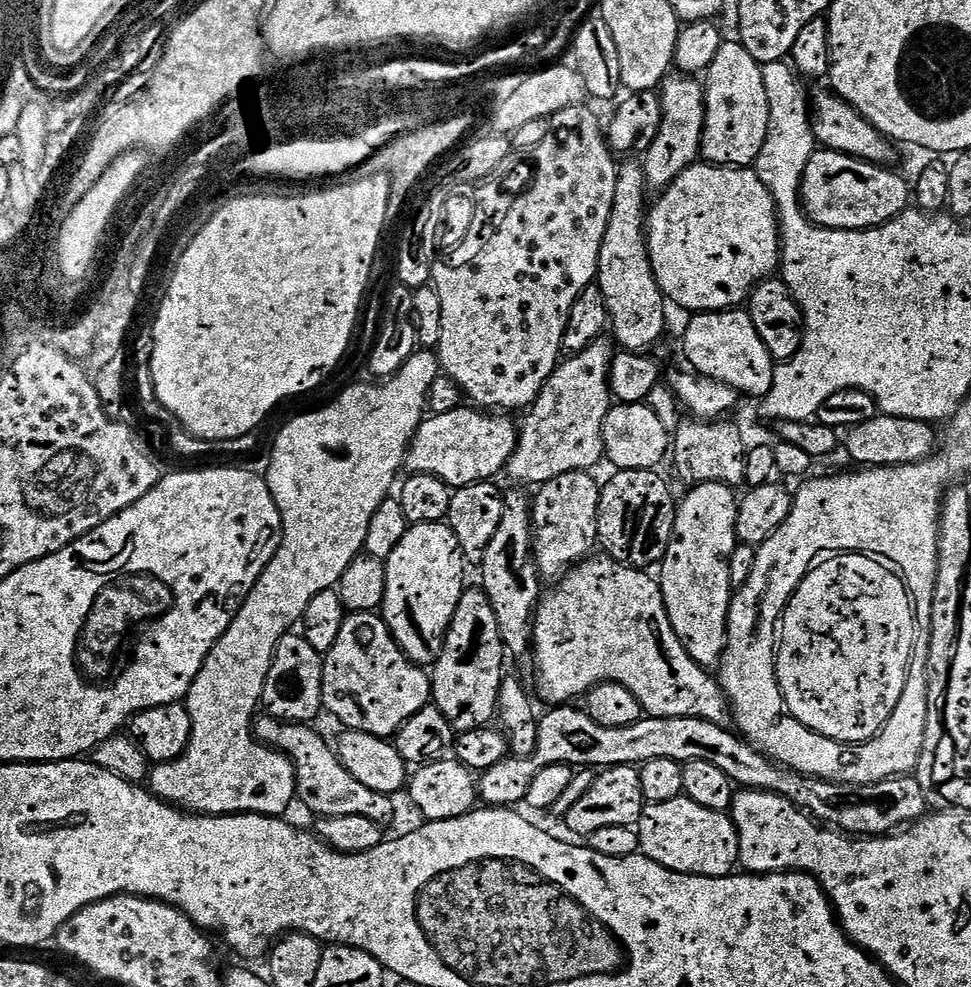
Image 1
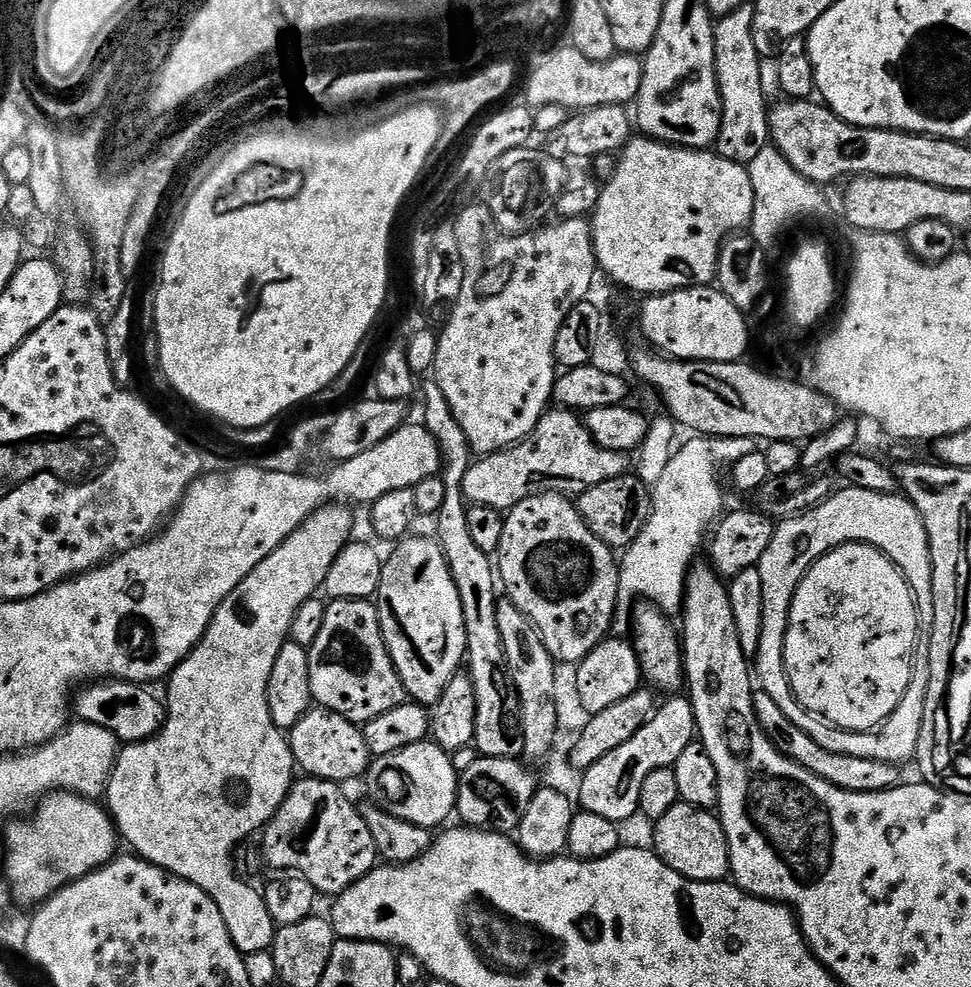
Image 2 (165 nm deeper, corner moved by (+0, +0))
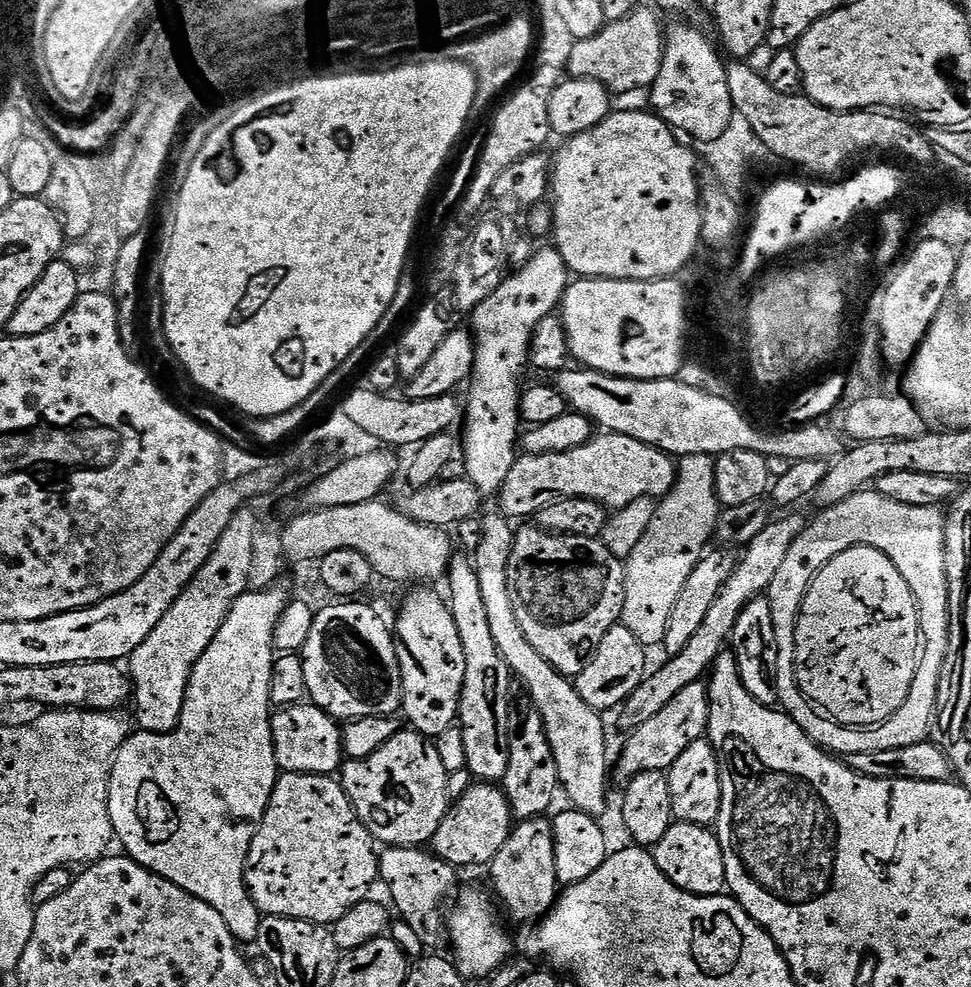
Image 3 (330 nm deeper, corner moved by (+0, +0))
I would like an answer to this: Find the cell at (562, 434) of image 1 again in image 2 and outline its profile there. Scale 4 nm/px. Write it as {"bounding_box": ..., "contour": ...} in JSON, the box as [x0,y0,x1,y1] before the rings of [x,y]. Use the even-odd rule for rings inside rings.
{"bounding_box":[464,410,630,510],"contour":[[[549,410],[540,419],[538,426],[534,426],[531,434],[520,443],[504,449],[503,452],[481,455],[479,459],[470,464],[469,469],[466,470],[464,499],[472,506],[480,505],[497,510],[507,510],[518,506],[518,502],[538,494],[547,492],[579,494],[585,492],[590,486],[598,486],[598,482],[610,482],[610,478],[629,475],[630,460],[629,464],[628,460],[629,457],[625,453],[611,452],[598,447],[594,438],[584,427],[583,419],[575,411]]]}

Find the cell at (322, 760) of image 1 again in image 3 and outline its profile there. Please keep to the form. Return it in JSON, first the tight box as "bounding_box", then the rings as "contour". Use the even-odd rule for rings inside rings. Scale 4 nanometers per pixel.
{"bounding_box":[379,846,457,942],"contour":[[[388,846],[379,853],[379,858],[379,879],[388,887],[388,892],[392,895],[397,910],[400,911],[399,919],[414,926],[414,930],[418,930],[418,938],[422,938],[425,942],[440,939],[443,941],[446,936],[446,912],[443,912],[443,908],[449,907],[457,891],[457,869],[424,846],[415,848]]]}

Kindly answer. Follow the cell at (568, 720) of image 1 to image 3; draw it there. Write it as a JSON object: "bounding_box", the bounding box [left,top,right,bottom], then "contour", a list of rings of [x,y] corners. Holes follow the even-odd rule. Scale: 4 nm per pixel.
{"bounding_box":[430,782,513,870],"contour":[[[473,782],[462,795],[455,797],[454,803],[444,815],[444,820],[432,836],[430,848],[448,864],[460,870],[472,868],[475,864],[488,866],[498,854],[498,850],[502,850],[502,846],[506,846],[506,838],[512,833],[513,827],[512,807],[508,805],[508,797],[505,796],[503,787],[492,782]]]}

